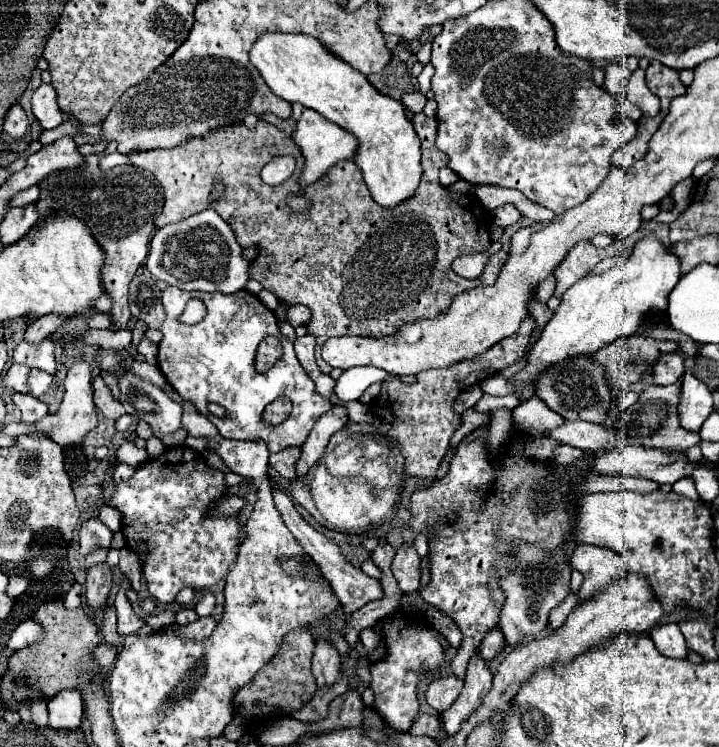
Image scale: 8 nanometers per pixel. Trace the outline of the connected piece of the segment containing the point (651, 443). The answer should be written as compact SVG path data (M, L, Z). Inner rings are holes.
M676 381L666 387L656 385L654 389L650 389L650 387L644 389L638 397L638 403L634 403L630 409L622 411L622 415L616 419L614 429L618 433L624 433L628 443L632 443L632 445L640 445L644 449L650 449L650 447L662 449L666 453L674 453L674 451L686 453L692 445L700 443L700 437L698 437L698 433L686 431L680 425L680 411L678 411L680 391L682 391L682 381Z

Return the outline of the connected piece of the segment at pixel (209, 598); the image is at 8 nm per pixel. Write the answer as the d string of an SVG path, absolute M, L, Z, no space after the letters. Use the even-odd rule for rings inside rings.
M204 593L200 599L198 599L198 603L194 605L194 611L196 611L196 615L198 617L208 617L210 613L212 613L212 609L214 609L214 595L212 593Z

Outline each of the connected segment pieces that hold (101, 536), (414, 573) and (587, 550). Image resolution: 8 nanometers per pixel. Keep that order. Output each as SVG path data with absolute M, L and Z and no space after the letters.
M92 517L86 523L82 523L78 535L80 535L80 553L84 555L94 551L96 547L110 547L112 541L112 531L102 521L98 521L98 517Z
M400 545L396 549L390 569L404 593L420 589L420 561L422 557L412 545Z
M576 545L570 563L584 575L580 601L590 599L614 577L620 577L622 571L626 571L626 561L620 557L620 553L596 545Z

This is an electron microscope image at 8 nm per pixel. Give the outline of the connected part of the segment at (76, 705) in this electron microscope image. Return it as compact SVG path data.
M66 689L66 693L58 693L52 701L48 701L50 727L52 729L78 729L84 715L84 699L76 689Z

